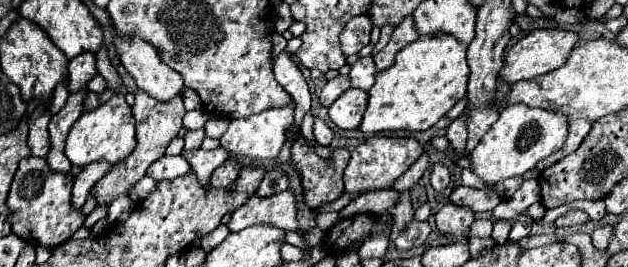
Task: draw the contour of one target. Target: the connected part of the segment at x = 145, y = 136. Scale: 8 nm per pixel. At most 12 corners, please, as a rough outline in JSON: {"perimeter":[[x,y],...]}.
{"perimeter":[[139,89],[137,147],[91,189],[109,207],[129,195],[181,129],[183,99]]}

